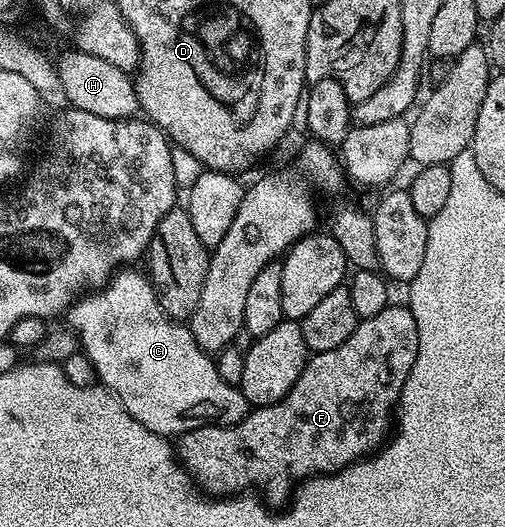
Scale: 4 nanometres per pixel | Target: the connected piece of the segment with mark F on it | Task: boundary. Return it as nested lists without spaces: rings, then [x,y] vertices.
[[[391,303],[387,305],[384,311],[380,311],[380,315],[361,318],[356,331],[352,331],[352,335],[348,335],[348,339],[344,339],[344,343],[340,343],[340,347],[332,347],[332,351],[313,354],[307,360],[300,379],[296,379],[292,391],[288,391],[288,395],[284,395],[284,399],[280,399],[271,405],[259,405],[251,408],[247,412],[246,418],[235,425],[208,425],[202,423],[197,427],[190,428],[187,433],[181,434],[176,441],[178,460],[182,462],[183,467],[186,468],[186,472],[190,474],[191,478],[207,494],[242,495],[247,491],[257,491],[264,498],[267,506],[285,506],[292,496],[292,486],[295,483],[301,482],[307,477],[316,477],[323,473],[334,473],[338,469],[343,469],[346,465],[351,465],[356,460],[365,459],[371,456],[387,440],[388,434],[392,429],[392,418],[396,413],[398,397],[402,394],[402,388],[408,379],[408,371],[412,371],[412,363],[416,363],[417,350],[418,328],[416,327],[416,319],[412,319],[412,311],[405,304],[397,305],[397,303]]]

